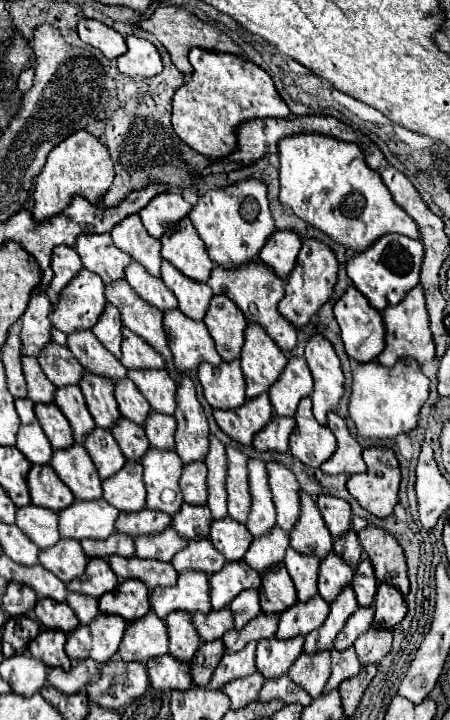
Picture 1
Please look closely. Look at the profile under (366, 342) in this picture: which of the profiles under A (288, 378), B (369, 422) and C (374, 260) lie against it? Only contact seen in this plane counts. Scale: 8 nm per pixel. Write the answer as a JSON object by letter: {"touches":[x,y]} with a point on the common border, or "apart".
{"A":"apart","B":{"touches":[367,361]},"C":{"touches":[366,298]}}

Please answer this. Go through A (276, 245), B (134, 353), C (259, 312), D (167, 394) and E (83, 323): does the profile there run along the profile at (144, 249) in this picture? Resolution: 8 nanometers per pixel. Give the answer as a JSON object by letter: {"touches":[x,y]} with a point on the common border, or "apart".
{"A":"apart","B":"apart","C":"apart","D":"apart","E":"apart"}

